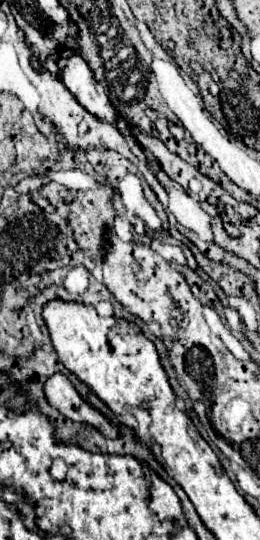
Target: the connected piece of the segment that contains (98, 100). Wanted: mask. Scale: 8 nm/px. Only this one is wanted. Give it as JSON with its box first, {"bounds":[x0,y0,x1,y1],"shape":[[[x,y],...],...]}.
{"bounds":[58,51,120,123],"shape":[[[72,51],[72,55],[64,55],[58,67],[62,71],[62,83],[88,113],[106,123],[114,123],[120,119],[104,87],[94,79],[94,73],[78,51]]]}

